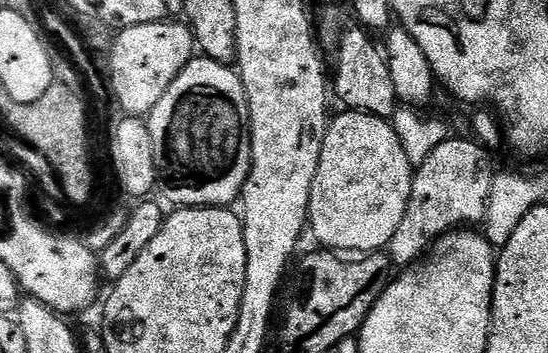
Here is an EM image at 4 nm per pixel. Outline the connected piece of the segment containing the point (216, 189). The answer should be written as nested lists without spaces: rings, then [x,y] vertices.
[[[194,57],[192,62],[188,62],[185,65],[183,72],[179,72],[179,76],[171,84],[171,88],[167,88],[167,92],[163,92],[163,100],[159,100],[159,104],[155,104],[152,110],[149,111],[147,125],[151,132],[151,144],[155,152],[157,173],[160,181],[169,185],[165,190],[165,194],[174,202],[172,204],[174,207],[224,206],[229,208],[240,199],[241,189],[245,186],[245,181],[251,168],[251,132],[249,131],[249,101],[245,95],[245,86],[241,82],[241,75],[237,73],[232,65],[217,62],[214,58]]]

